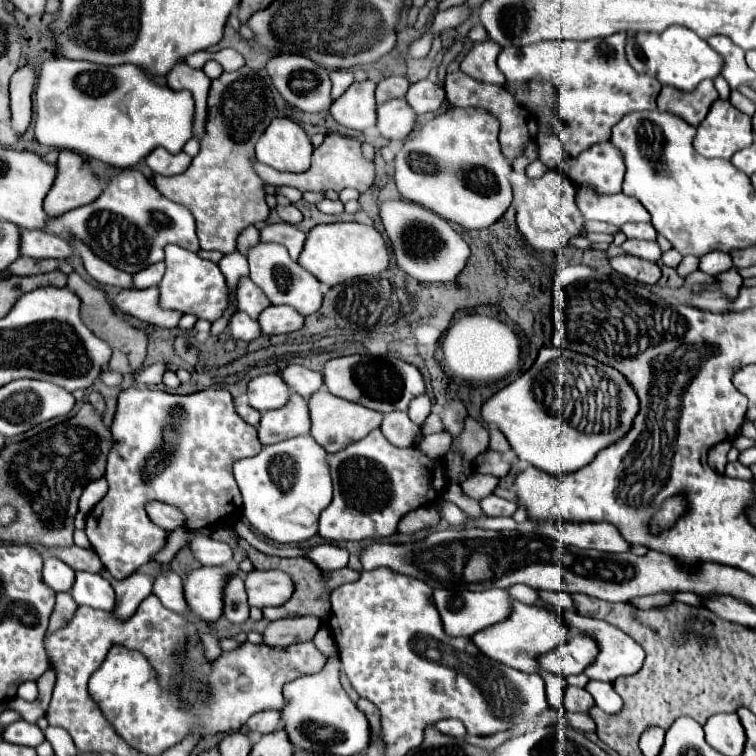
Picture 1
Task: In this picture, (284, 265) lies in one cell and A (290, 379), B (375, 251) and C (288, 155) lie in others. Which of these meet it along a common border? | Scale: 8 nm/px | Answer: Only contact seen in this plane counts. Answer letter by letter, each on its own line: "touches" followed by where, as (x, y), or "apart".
A: apart
B: touches (310, 274)
C: apart

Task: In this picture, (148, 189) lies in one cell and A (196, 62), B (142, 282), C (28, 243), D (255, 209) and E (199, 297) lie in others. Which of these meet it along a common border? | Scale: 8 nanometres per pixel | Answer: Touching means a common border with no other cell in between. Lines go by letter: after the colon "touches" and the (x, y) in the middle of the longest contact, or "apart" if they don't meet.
A: apart
B: touches (148, 266)
C: touches (63, 237)
D: touches (181, 204)
E: touches (179, 246)

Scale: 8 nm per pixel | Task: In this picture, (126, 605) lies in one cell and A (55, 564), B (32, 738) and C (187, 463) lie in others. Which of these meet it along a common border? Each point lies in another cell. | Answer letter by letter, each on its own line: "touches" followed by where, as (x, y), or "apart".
A: apart
B: apart
C: touches (120, 578)

